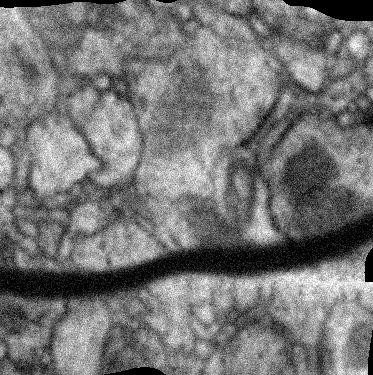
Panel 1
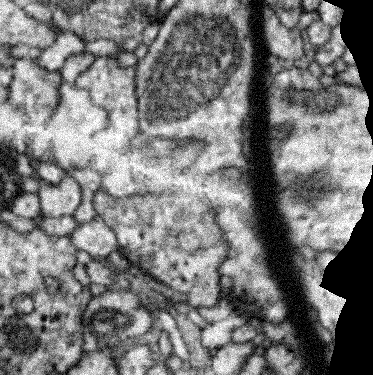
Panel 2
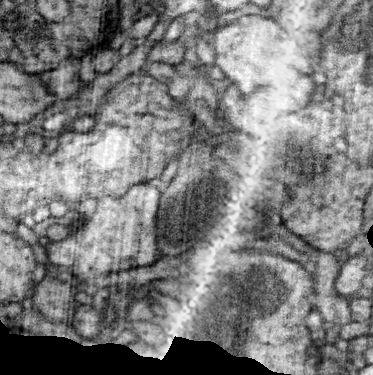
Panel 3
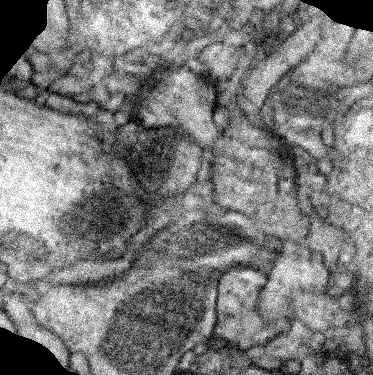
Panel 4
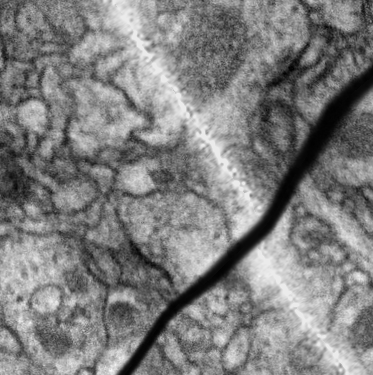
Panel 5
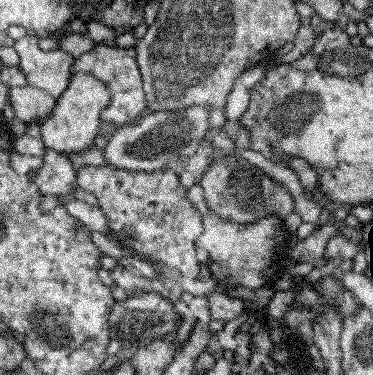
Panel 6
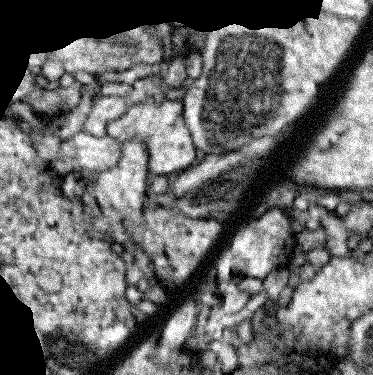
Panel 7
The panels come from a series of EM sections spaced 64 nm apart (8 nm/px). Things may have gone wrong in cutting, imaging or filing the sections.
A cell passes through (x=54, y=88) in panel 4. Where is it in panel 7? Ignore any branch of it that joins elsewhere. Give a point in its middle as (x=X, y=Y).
(x=362, y=217)

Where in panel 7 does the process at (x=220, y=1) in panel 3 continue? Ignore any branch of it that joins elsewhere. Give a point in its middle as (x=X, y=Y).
(x=97, y=154)

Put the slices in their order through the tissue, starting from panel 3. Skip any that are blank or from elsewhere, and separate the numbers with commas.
3, 1, 5, 2, 6, 4, 7

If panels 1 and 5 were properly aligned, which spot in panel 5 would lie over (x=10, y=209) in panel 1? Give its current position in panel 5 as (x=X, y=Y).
(x=49, y=161)

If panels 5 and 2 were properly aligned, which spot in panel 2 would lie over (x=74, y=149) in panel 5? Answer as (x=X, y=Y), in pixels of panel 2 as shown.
(x=58, y=153)

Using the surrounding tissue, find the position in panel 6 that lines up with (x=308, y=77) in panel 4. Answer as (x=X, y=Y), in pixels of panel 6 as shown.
(x=161, y=345)

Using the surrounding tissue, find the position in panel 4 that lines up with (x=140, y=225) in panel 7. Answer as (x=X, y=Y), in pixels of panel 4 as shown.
(x=291, y=225)

